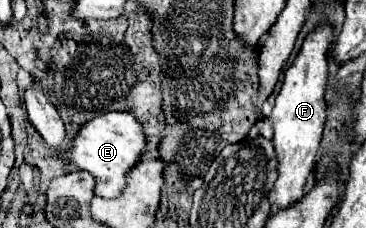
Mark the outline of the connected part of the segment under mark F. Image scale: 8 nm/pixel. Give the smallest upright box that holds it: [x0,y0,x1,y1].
[269,24,333,210]

